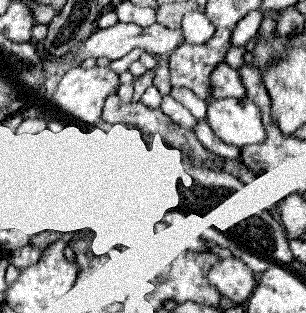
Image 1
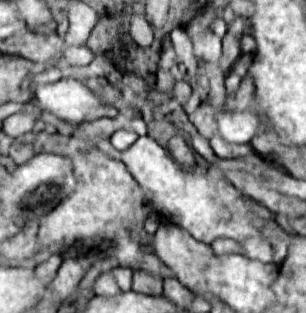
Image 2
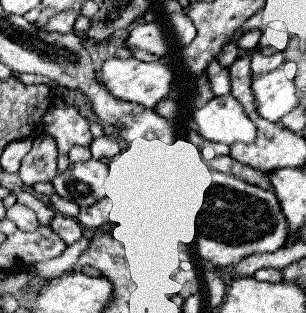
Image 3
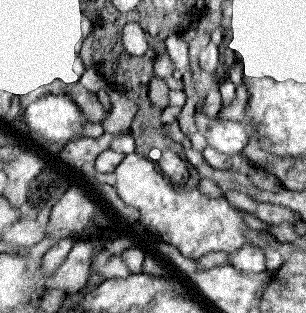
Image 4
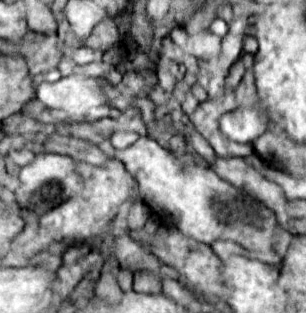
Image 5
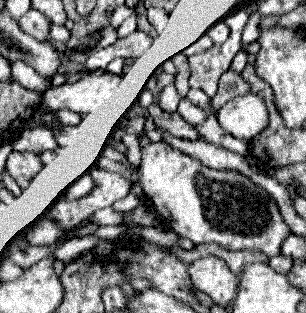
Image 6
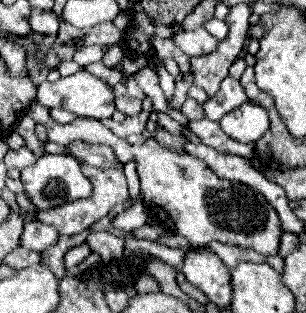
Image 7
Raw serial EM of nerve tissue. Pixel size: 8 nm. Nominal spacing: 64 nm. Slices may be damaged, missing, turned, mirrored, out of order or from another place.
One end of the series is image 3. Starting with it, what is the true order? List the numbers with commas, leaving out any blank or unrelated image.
3, 1, 6, 7, 5, 2, 4

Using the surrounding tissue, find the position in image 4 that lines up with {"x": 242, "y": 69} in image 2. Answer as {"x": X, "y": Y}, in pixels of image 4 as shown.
{"x": 238, "y": 76}

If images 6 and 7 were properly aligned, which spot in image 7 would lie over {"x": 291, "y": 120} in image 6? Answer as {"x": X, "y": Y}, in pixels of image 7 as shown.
{"x": 295, "y": 123}

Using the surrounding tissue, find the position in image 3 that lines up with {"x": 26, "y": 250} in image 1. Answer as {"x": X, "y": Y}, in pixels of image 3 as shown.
{"x": 38, "y": 264}

